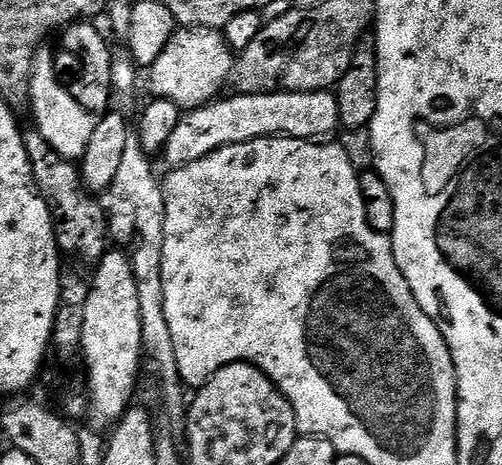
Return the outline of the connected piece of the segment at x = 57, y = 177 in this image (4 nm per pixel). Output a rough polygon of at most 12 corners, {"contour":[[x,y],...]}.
{"contour":[[24,133],[34,180],[52,208],[60,251],[97,262],[102,205],[78,167]]}

